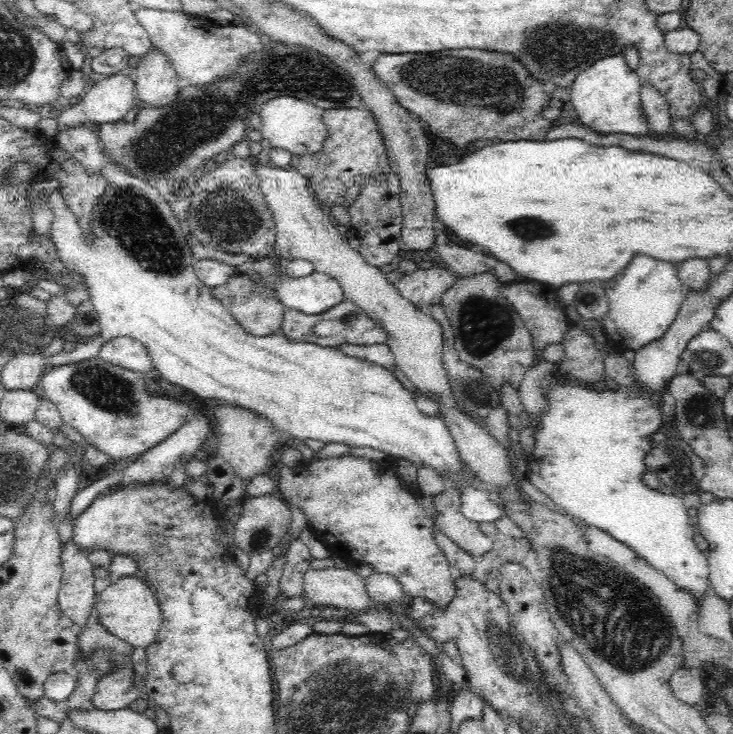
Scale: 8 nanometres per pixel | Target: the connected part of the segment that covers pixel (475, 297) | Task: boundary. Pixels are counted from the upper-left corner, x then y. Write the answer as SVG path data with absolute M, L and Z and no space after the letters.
M484 272L459 279L441 299L441 306L454 333L459 359L480 370L498 395L504 384L510 384L516 390L520 388L524 374L534 364L536 350L531 333L512 304L500 293L500 286L494 274Z

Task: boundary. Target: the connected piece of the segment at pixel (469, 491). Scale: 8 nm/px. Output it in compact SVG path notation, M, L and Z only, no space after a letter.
M468 485L461 490L460 500L464 517L470 521L496 522L504 516L500 509L500 498L496 494L490 494L487 489L476 489Z

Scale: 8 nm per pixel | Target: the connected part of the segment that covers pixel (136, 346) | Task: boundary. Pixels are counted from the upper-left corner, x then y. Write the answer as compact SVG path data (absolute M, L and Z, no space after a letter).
M118 336L102 344L99 357L106 362L118 365L136 374L145 374L153 367L144 345L133 338Z

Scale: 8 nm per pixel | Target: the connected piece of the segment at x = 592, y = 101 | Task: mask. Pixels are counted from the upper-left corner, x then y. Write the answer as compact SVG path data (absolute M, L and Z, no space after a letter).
M622 54L600 58L576 75L571 84L570 98L580 122L598 134L626 134L644 137L649 126L640 98L641 82L637 72L628 67Z

